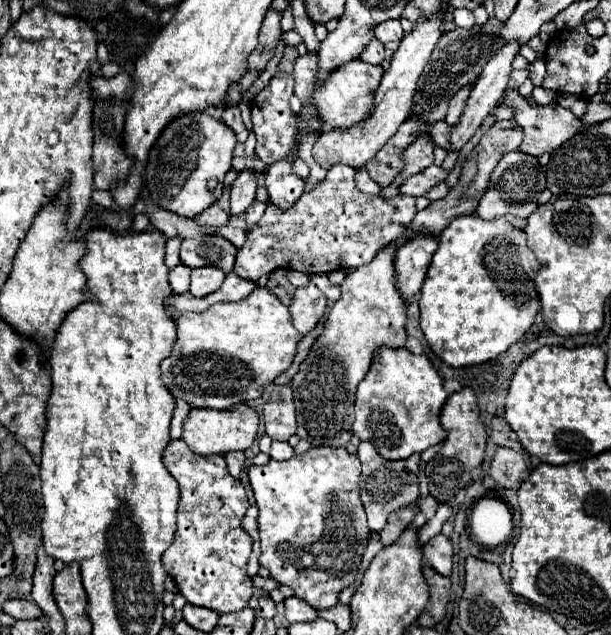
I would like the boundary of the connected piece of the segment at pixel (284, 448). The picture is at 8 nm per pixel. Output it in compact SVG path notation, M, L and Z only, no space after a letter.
M273 441L271 445L271 459L277 459L277 461L285 461L285 459L291 459L295 453L293 453L293 447L285 441Z

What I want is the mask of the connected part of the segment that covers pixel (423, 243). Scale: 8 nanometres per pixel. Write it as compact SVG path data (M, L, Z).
M417 237L403 243L395 253L395 289L409 301L419 293L431 257L437 249L437 239Z

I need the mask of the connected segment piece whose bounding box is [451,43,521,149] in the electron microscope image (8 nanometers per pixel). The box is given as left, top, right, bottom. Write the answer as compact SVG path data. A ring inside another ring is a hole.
M507 43L507 45L503 45L503 47L485 63L485 67L483 67L479 79L477 79L475 85L473 85L473 91L471 91L471 97L469 97L469 101L467 101L467 107L465 107L465 111L463 111L463 115L461 115L461 121L459 121L459 123L453 127L453 131L451 131L451 143L453 143L455 149L461 149L461 147L473 137L473 133L479 129L481 121L495 109L495 105L499 103L499 99L503 97L503 93L505 93L505 89L507 89L509 75L511 75L511 71L513 71L511 63L513 63L513 59L517 57L519 47L521 47L519 43Z

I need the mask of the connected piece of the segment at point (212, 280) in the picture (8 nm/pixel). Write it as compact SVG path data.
M199 267L191 271L191 295L195 297L205 297L221 287L225 279L225 273L219 271L217 267Z

